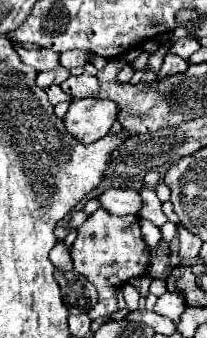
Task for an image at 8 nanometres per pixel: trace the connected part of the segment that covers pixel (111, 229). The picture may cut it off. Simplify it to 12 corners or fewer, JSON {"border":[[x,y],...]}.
{"border":[[98,209],[102,231],[82,225],[70,249],[92,279],[88,317],[118,311],[116,289],[148,273],[138,217]]}

